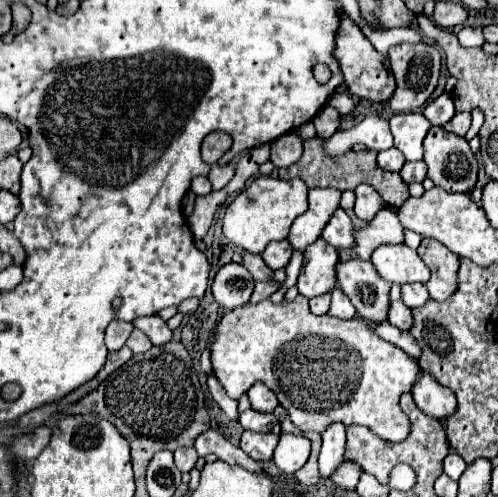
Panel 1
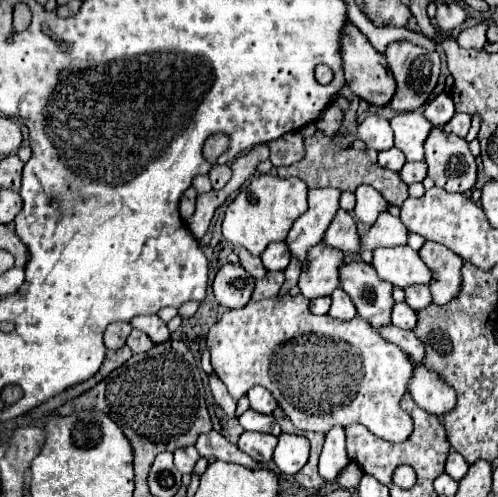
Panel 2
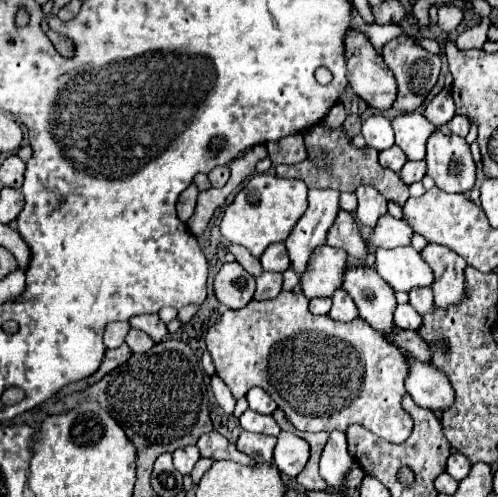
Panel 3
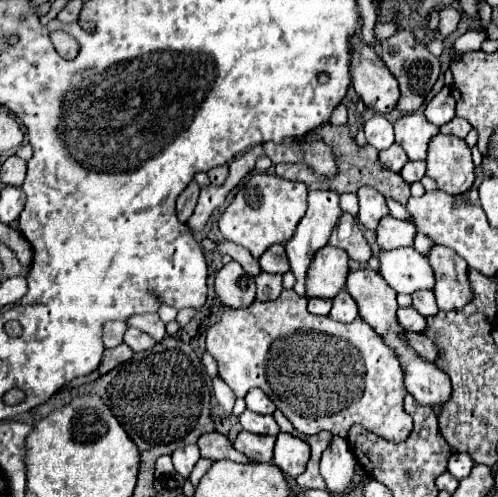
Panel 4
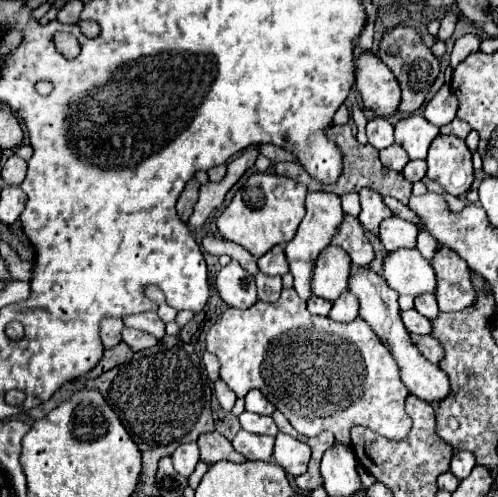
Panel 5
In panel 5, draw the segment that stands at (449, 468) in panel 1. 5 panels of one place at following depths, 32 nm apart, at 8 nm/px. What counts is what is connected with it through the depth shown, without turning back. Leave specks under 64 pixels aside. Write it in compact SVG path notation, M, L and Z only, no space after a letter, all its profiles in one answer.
M454 452L452 456L452 462L450 462L450 472L456 476L459 480L467 478L474 466L476 460L470 452Z

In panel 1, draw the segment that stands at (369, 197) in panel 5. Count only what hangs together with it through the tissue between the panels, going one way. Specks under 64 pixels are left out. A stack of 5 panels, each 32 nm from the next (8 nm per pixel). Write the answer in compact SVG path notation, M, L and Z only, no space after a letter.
M360 184L356 190L356 206L354 206L354 212L360 220L368 222L376 216L378 210L384 208L384 202L380 198L380 194L370 186L370 184Z

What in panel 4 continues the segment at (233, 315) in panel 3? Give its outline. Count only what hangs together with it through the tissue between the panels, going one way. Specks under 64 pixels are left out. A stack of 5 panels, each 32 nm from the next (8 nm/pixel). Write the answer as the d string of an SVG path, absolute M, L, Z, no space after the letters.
M282 290L282 294L272 302L254 300L254 304L242 310L228 308L220 322L210 326L206 334L206 350L218 362L218 376L232 388L236 398L244 398L250 388L262 388L276 408L282 410L292 426L302 434L328 430L346 438L352 424L362 424L386 440L404 442L412 432L413 420L402 408L402 400L406 396L404 368L396 352L388 348L388 344L380 340L380 334L376 334L362 318L342 324L330 316L310 314L306 304L308 300L304 296L296 296L294 290Z

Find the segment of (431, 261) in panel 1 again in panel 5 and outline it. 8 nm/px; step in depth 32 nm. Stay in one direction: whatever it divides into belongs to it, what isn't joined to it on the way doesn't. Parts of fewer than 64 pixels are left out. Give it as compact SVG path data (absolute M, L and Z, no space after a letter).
M436 248L432 256L432 268L436 272L436 298L442 312L464 310L476 300L474 286L470 282L470 268L450 248Z

